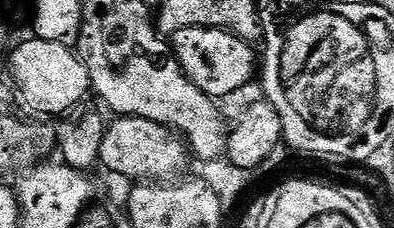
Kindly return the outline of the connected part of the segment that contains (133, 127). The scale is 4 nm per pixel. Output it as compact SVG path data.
M128 116L118 117L117 122L108 123L102 140L100 165L106 166L113 174L122 174L125 178L137 178L133 180L169 180L185 166L185 161L191 158L190 151L180 134L172 131L167 126L161 126L146 118L130 118Z

